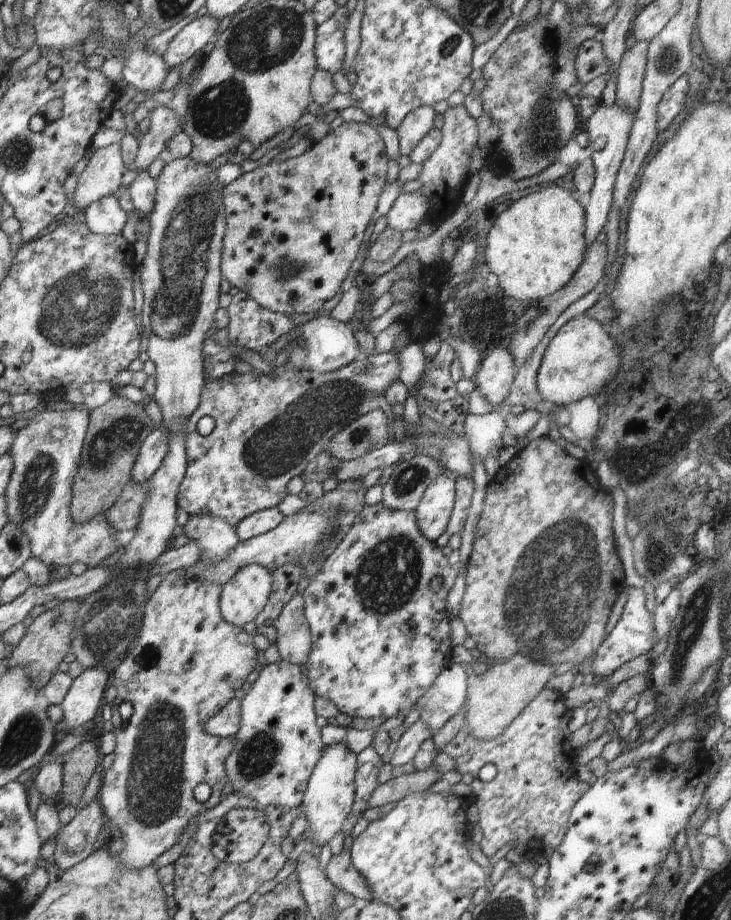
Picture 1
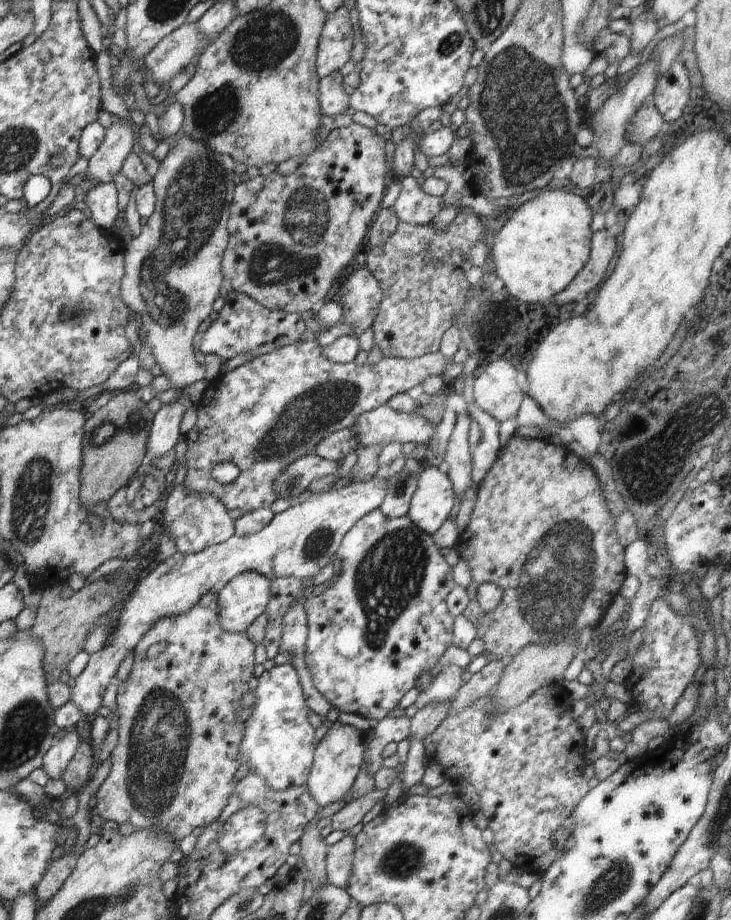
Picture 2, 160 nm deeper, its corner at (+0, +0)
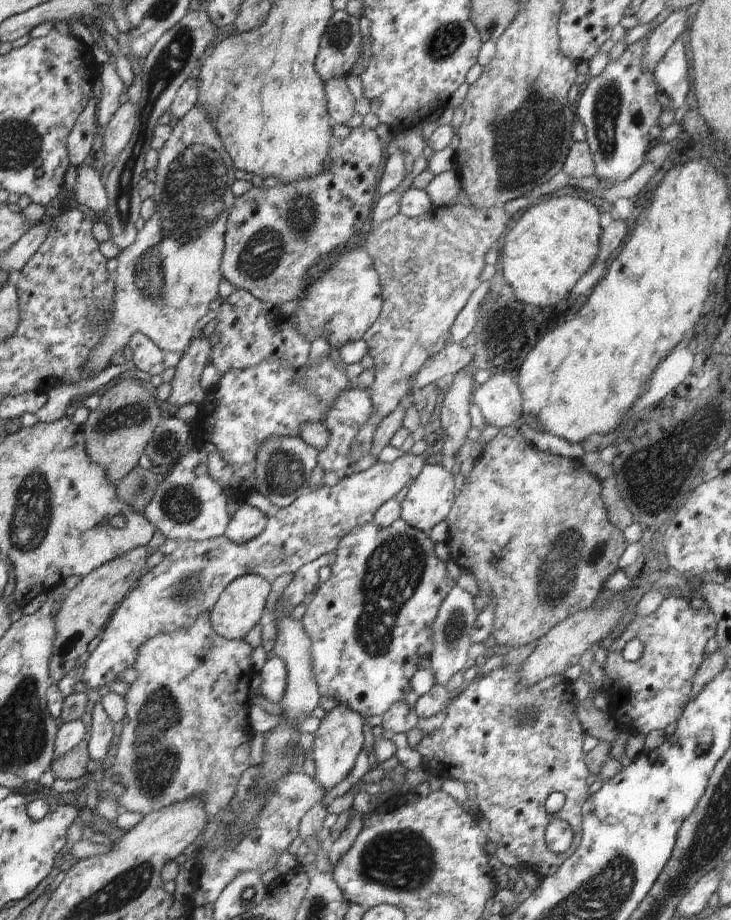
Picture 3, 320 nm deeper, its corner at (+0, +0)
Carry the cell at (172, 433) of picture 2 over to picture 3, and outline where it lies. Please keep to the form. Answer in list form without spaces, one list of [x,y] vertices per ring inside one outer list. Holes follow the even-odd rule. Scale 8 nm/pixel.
[[[194,337],[185,348],[171,382],[172,391],[168,398],[174,406],[198,404],[204,400],[206,390],[200,387],[200,375],[209,363],[211,346],[208,339]]]

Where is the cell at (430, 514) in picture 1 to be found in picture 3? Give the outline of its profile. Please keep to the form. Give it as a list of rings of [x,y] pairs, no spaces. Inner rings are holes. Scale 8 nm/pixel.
[[[426,463],[422,472],[409,486],[408,493],[401,502],[401,518],[412,528],[417,528],[425,533],[432,530],[437,524],[445,521],[457,497],[453,475],[454,473],[446,471],[444,467]]]

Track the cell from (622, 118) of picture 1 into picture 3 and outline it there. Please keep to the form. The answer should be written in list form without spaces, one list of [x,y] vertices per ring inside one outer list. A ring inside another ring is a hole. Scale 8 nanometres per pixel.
[[[686,9],[672,10],[664,14],[658,26],[647,37],[647,48],[643,58],[645,71],[653,74],[656,65],[663,59],[673,42],[684,32],[688,20]]]

